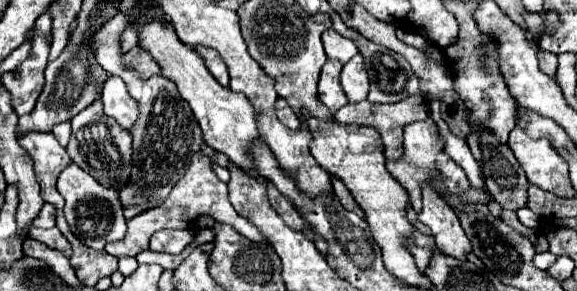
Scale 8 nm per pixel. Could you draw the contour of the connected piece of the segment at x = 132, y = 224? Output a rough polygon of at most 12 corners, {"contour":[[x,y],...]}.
{"contour":[[199,151],[161,205],[131,217],[107,245],[135,257],[159,229],[185,229],[201,213],[251,241],[263,233],[241,217]]}

